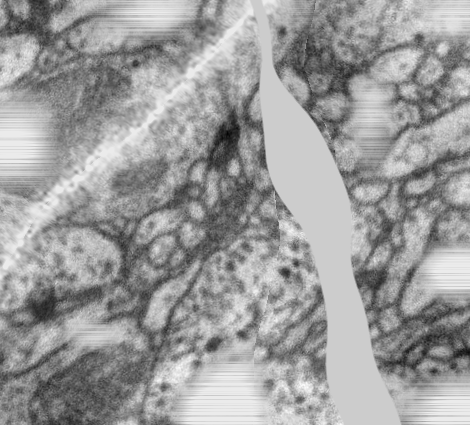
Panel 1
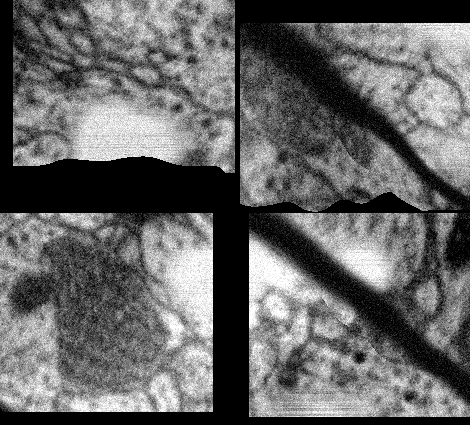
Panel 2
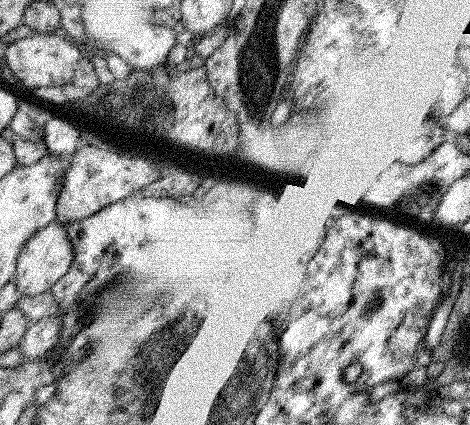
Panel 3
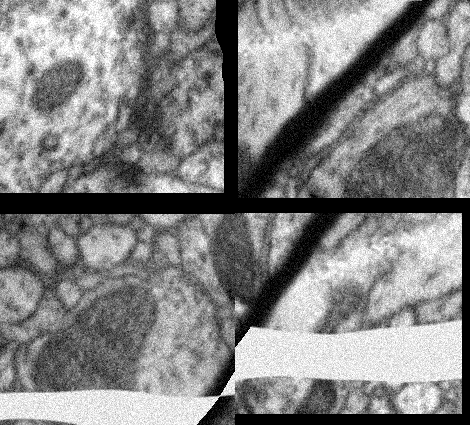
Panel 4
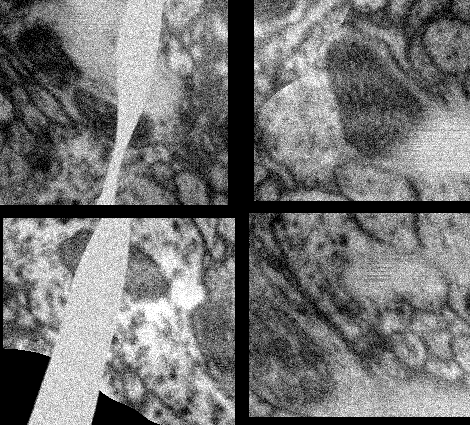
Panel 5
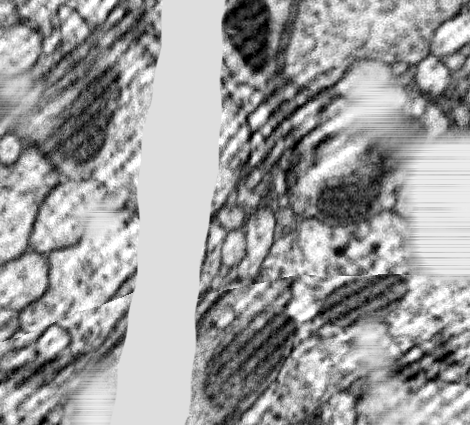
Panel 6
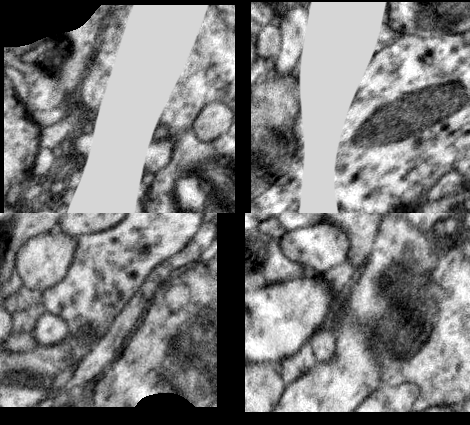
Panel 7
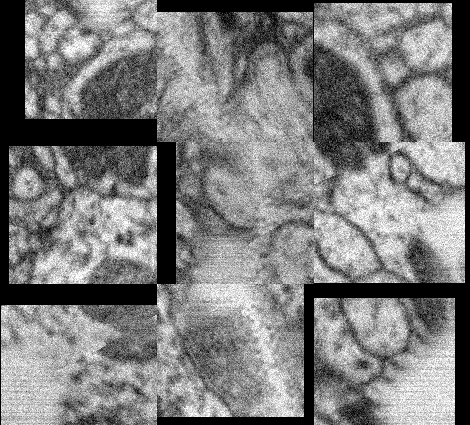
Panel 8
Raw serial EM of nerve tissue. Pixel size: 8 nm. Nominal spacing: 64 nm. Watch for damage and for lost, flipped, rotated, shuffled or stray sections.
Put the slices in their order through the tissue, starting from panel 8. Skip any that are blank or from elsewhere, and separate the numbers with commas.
8, 7, 6, 5, 4, 3, 2, 1

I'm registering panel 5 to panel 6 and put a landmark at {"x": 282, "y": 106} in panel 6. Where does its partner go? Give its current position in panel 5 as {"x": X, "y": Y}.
{"x": 204, "y": 45}

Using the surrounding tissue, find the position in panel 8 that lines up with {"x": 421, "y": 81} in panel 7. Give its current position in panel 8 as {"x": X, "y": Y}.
{"x": 147, "y": 253}

